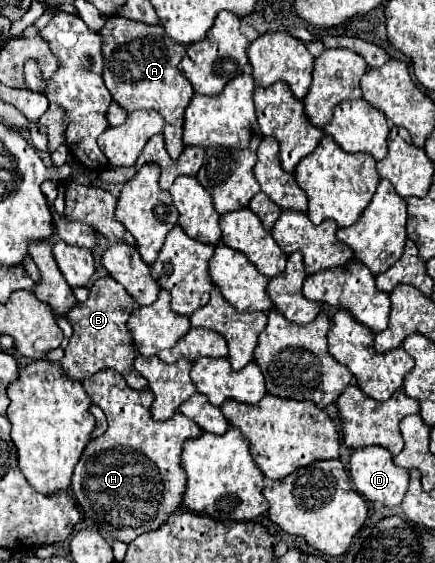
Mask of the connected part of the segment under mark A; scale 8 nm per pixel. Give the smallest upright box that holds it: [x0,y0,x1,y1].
[101,16,193,160]

